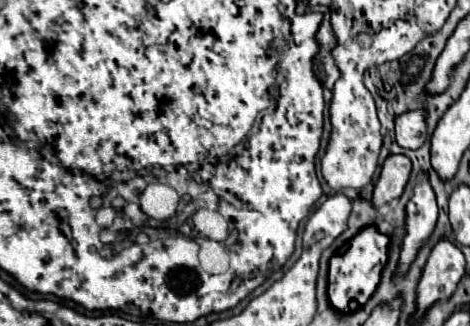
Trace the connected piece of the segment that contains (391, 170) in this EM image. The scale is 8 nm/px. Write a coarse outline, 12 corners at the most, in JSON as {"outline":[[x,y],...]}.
{"outline":[[406,155],[384,161],[372,205],[400,199],[410,175]]}

